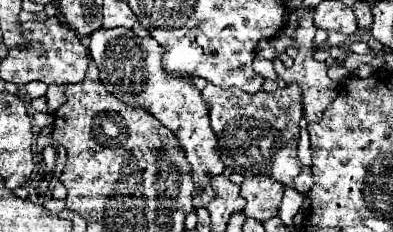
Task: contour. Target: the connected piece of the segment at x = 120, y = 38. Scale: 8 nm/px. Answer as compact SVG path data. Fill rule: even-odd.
M126 28L96 30L96 34L90 36L88 50L100 70L100 80L110 94L122 98L122 102L128 106L140 106L144 112L154 114L154 118L172 130L172 134L178 138L186 160L192 166L194 208L206 208L208 202L216 196L216 190L206 186L212 184L214 176L224 172L224 164L220 162L220 154L216 154L216 134L210 128L208 104L204 102L200 90L194 86L192 78L174 78L166 74L162 68L162 46L150 36L138 38L132 30Z

